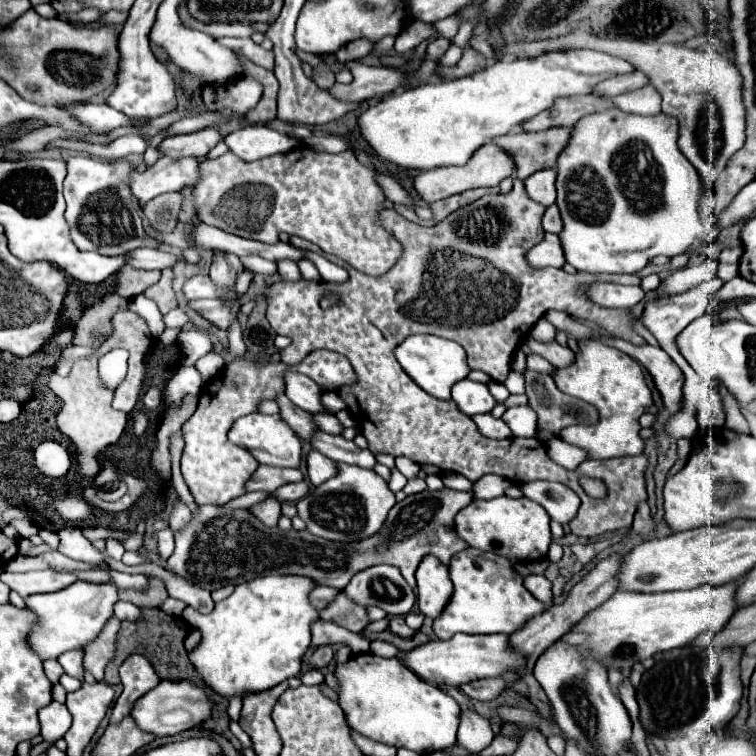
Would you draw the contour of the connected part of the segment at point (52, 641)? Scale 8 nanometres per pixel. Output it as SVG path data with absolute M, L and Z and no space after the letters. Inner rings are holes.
M75 581L69 589L57 593L31 595L25 599L29 609L39 617L33 633L29 633L29 645L37 651L41 659L57 659L61 653L71 649L85 649L91 641L99 637L105 623L113 617L113 607L119 601L115 583L87 583Z

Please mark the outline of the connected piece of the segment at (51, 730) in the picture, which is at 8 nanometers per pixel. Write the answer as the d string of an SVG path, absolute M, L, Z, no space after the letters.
M51 701L51 705L39 711L39 725L41 725L43 741L55 743L71 727L71 713L65 705Z

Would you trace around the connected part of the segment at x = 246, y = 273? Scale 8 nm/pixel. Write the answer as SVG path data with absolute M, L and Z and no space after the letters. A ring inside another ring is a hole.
M243 269L239 275L237 275L237 293L245 293L245 291L249 288L249 283L251 283L251 279L253 279L253 271L251 269Z

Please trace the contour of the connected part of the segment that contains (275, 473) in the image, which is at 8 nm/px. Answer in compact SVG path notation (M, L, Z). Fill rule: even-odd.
M259 465L245 487L247 487L247 491L266 489L267 493L274 493L281 485L295 483L295 481L301 481L301 479L303 479L303 475L301 475L299 469L283 469L283 467Z

